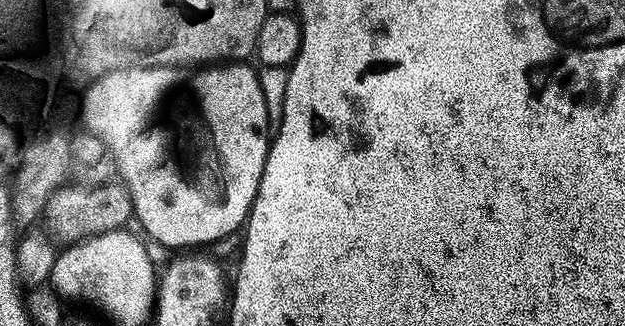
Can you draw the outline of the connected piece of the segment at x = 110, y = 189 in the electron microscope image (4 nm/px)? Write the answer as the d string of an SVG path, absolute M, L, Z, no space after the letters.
M112 180L105 186L80 186L78 184L66 184L49 197L48 206L42 214L42 225L46 233L50 234L56 243L64 247L76 246L87 242L90 238L97 238L102 234L113 234L124 229L127 221L132 221L135 209L131 203L129 192L118 181Z

